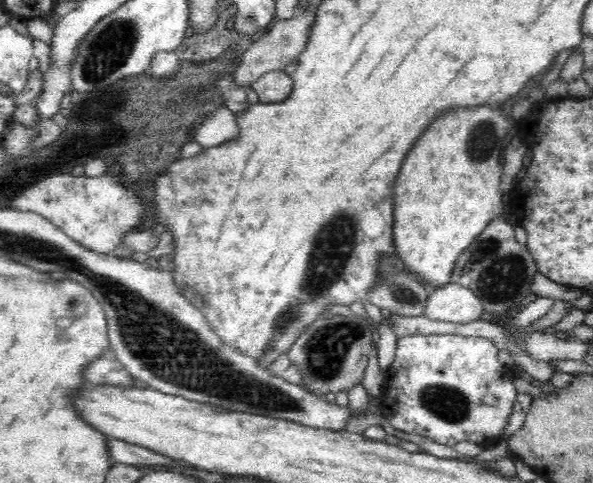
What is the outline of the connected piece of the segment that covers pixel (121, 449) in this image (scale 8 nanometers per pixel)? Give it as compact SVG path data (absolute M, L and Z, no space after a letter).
M110 437L107 441L108 449L111 450L111 461L116 464L136 465L146 467L146 465L163 465L163 467L185 467L191 466L182 461L172 459L168 455L162 455L148 447L136 445Z

